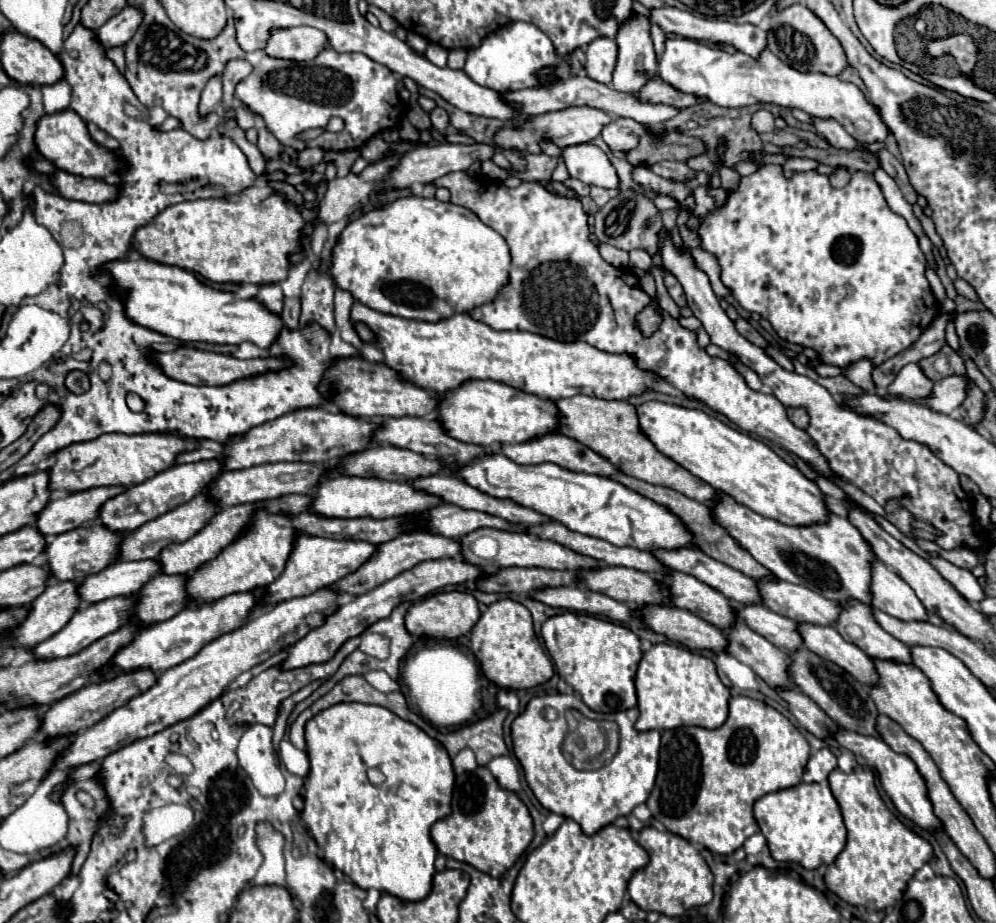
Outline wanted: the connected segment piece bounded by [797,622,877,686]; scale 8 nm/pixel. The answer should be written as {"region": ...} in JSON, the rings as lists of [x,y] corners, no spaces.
{"region":[[[799,622],[797,630],[803,638],[803,644],[819,654],[825,660],[835,662],[851,676],[855,676],[861,684],[871,686],[877,680],[873,660],[855,644],[841,638],[841,634],[833,626],[821,626],[811,622]]]}

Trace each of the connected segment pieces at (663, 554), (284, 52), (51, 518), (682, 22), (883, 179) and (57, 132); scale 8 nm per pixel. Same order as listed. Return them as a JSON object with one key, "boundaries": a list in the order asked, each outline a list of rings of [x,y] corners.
{"boundaries":[[[[683,546],[683,548],[659,548],[659,550],[653,550],[651,554],[653,554],[661,564],[665,564],[667,568],[685,572],[685,574],[689,574],[689,576],[701,580],[703,584],[715,588],[717,592],[723,592],[723,596],[727,596],[727,598],[733,600],[733,602],[739,602],[739,604],[753,604],[753,602],[759,600],[759,594],[757,594],[757,588],[755,588],[755,580],[753,580],[753,578],[743,576],[743,574],[737,572],[735,568],[731,568],[731,566],[727,566],[727,564],[723,564],[723,562],[713,560],[711,556],[703,554],[701,550]]],[[[289,28],[273,30],[265,46],[265,52],[275,58],[287,60],[311,60],[327,46],[327,38],[317,28]]],[[[91,488],[57,496],[49,500],[41,512],[37,512],[35,528],[45,538],[81,528],[97,518],[103,500],[119,492],[123,492],[123,488]]],[[[663,6],[663,8],[651,8],[649,10],[649,20],[653,24],[657,24],[663,32],[667,34],[677,34],[683,38],[693,38],[693,40],[709,40],[715,44],[733,44],[739,52],[745,52],[753,58],[757,58],[761,54],[761,50],[767,46],[767,32],[761,30],[759,26],[753,24],[733,24],[733,22],[721,22],[721,20],[707,20],[707,18],[697,18],[691,12],[679,10],[679,8],[671,8],[671,6]]],[[[879,168],[879,170],[875,170],[873,178],[875,178],[875,182],[881,186],[881,190],[883,190],[883,194],[885,194],[885,200],[887,200],[887,204],[891,206],[891,210],[893,210],[893,212],[897,212],[899,216],[903,216],[903,218],[907,220],[909,228],[911,228],[911,230],[915,232],[915,236],[919,238],[919,246],[921,246],[923,254],[927,256],[929,266],[935,270],[935,262],[933,262],[933,256],[931,256],[931,248],[933,248],[933,244],[931,244],[929,236],[925,234],[925,230],[923,230],[921,222],[919,222],[919,220],[917,220],[917,216],[913,214],[911,204],[903,198],[903,194],[901,194],[901,190],[899,190],[897,182],[895,182],[895,180],[885,172],[885,170],[881,170],[881,168]]],[[[73,110],[45,114],[43,118],[39,118],[39,124],[35,130],[35,148],[37,148],[37,154],[53,162],[55,168],[85,176],[85,178],[105,178],[107,174],[113,174],[121,168],[121,162],[117,160],[117,156],[111,150],[99,146],[91,138],[87,124]]]]}

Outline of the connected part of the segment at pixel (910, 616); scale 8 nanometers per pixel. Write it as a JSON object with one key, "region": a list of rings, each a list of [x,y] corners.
{"region":[[[871,562],[871,606],[885,614],[891,614],[899,620],[927,620],[927,610],[909,588],[891,568],[883,562]]]}

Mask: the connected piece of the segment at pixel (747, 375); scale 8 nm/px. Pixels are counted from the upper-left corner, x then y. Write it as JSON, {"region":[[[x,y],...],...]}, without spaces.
{"region":[[[731,356],[731,362],[735,362],[735,368],[737,368],[737,372],[745,378],[745,382],[747,382],[747,386],[751,388],[751,390],[755,390],[755,392],[759,392],[761,390],[761,380],[759,380],[759,376],[753,372],[753,370],[749,370],[747,366],[743,366],[735,356]]]}

